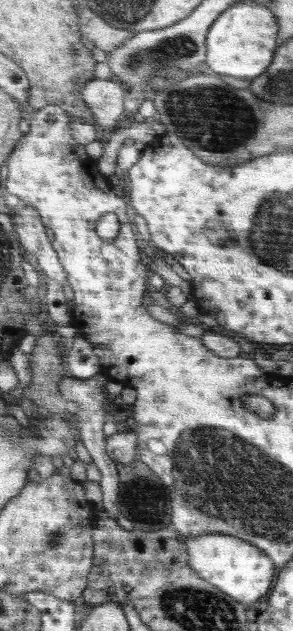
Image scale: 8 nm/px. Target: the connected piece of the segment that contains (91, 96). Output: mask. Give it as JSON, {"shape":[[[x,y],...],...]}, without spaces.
{"shape":[[[93,79],[81,90],[84,101],[88,103],[96,118],[96,124],[103,127],[107,133],[109,128],[117,125],[117,120],[125,118],[123,99],[129,95],[129,90],[119,79]]]}

